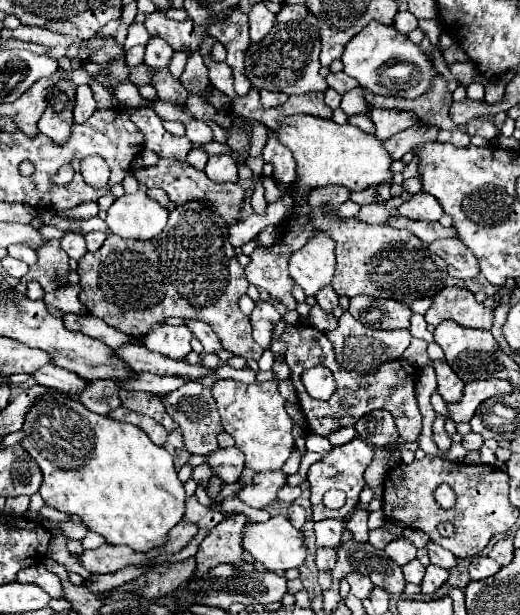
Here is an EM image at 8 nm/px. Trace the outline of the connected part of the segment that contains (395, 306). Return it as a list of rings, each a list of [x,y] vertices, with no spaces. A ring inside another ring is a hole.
[[[374,296],[350,298],[348,312],[358,322],[378,330],[410,328],[410,316],[412,316],[412,310],[408,304],[392,298],[374,298]]]

